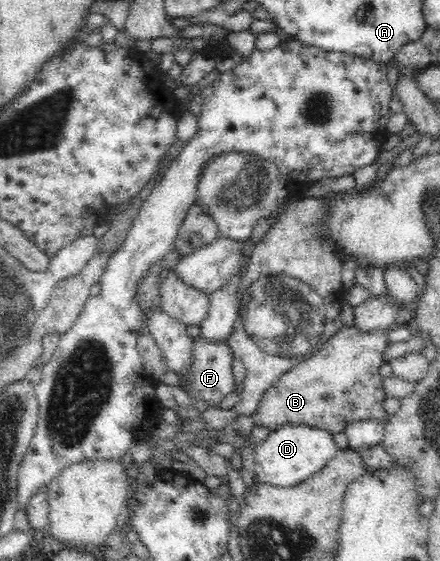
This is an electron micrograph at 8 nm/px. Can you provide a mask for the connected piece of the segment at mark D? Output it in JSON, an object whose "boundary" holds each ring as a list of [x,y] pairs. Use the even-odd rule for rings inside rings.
{"boundary":[[[287,425],[269,433],[255,449],[254,475],[256,482],[272,487],[294,487],[323,470],[339,453],[333,435],[317,427]]]}

